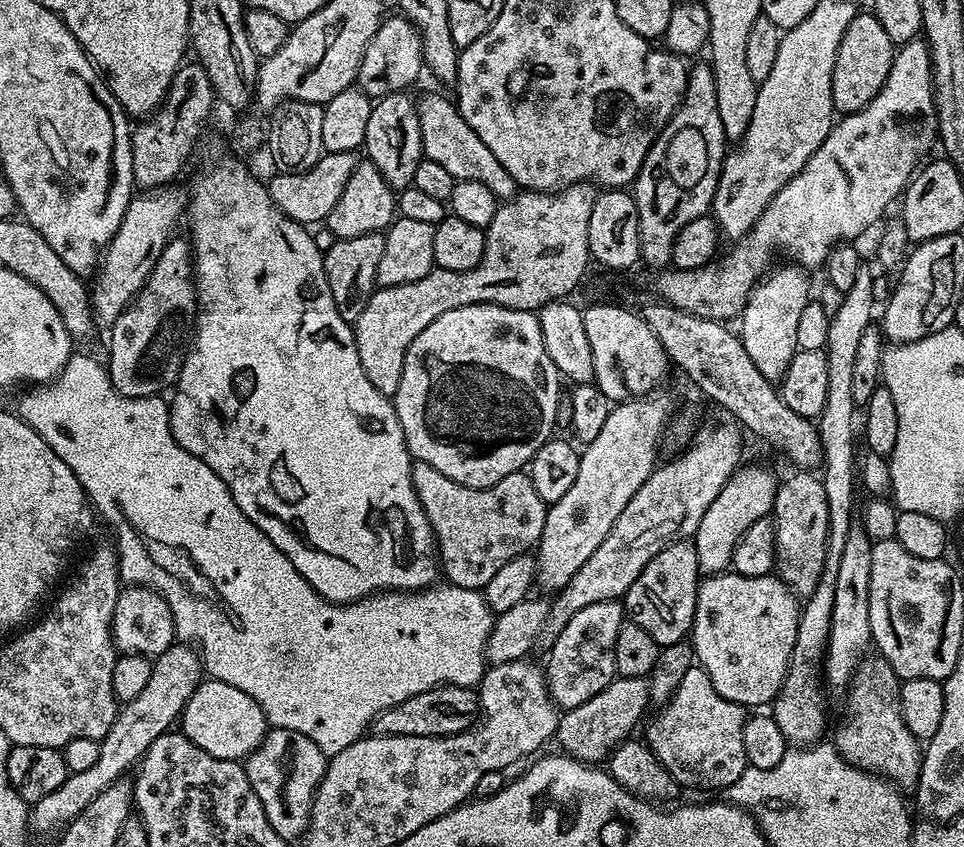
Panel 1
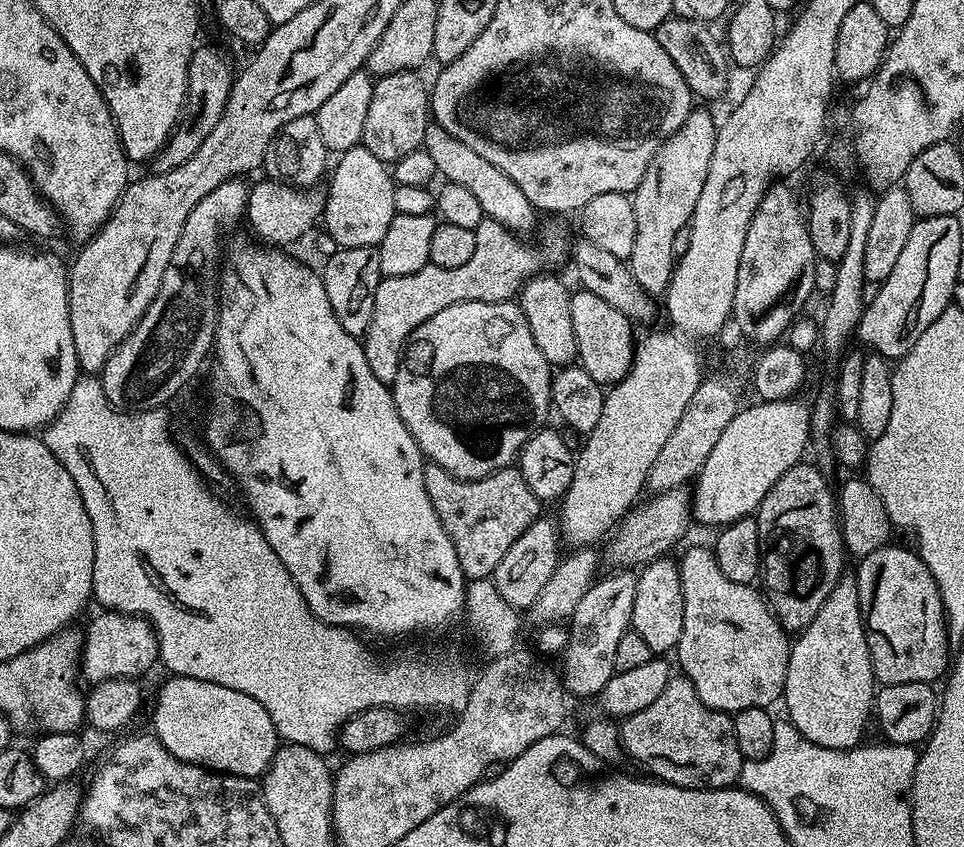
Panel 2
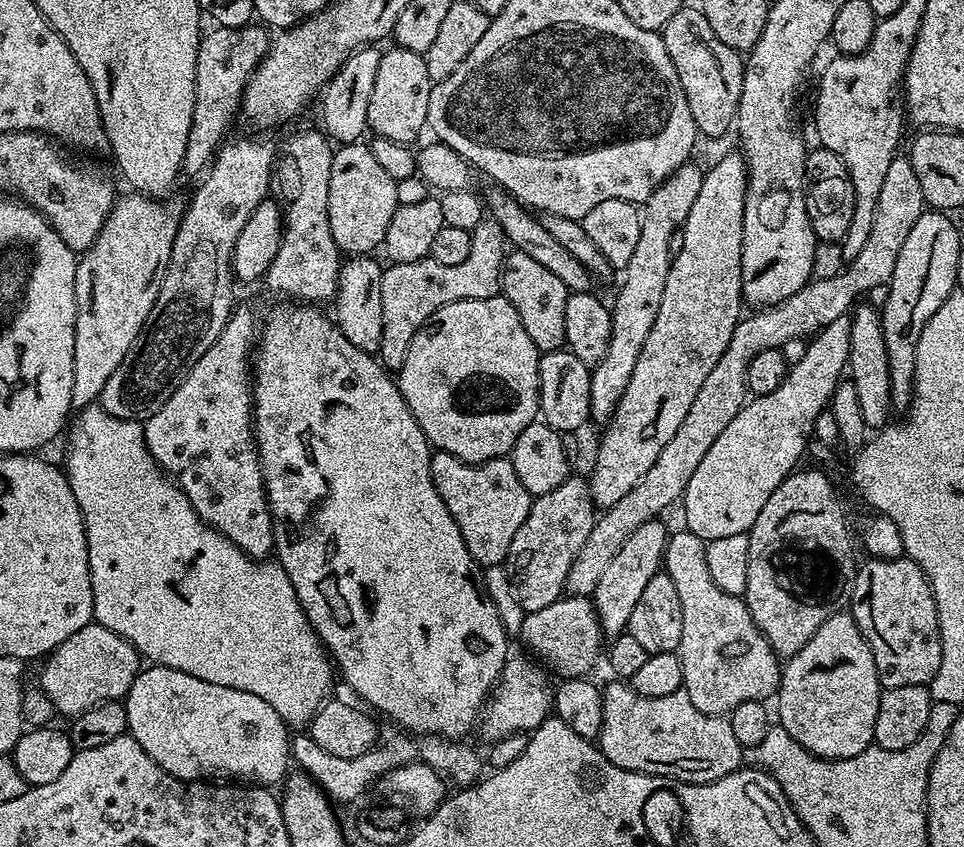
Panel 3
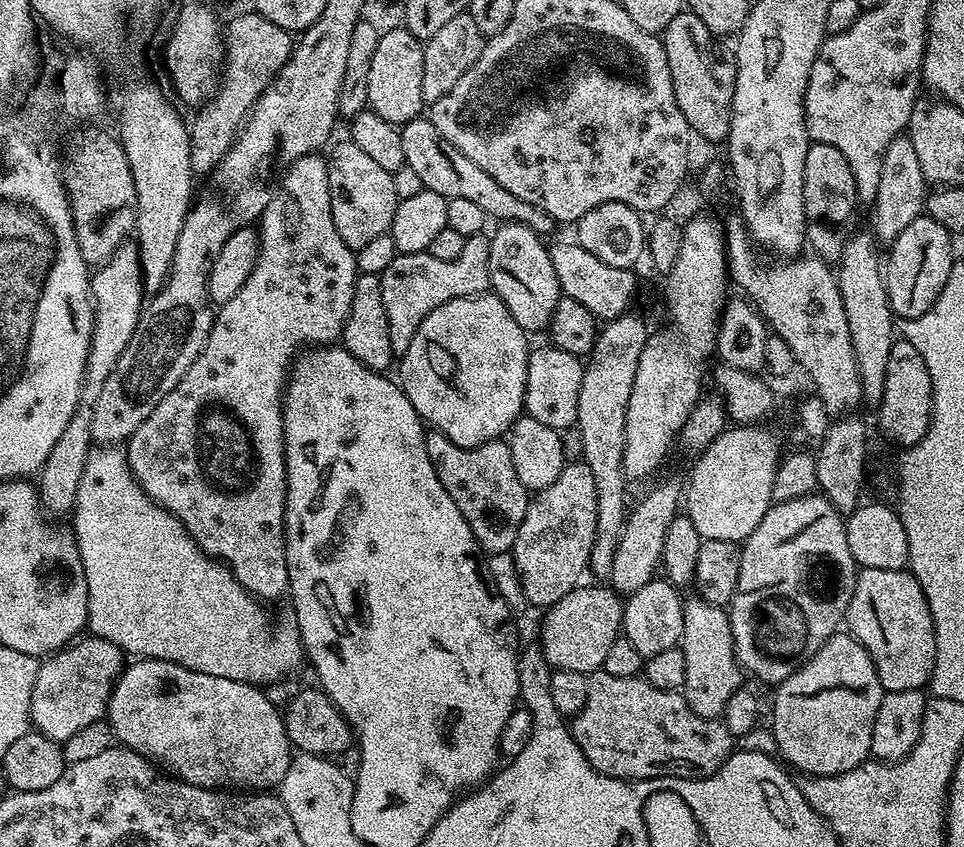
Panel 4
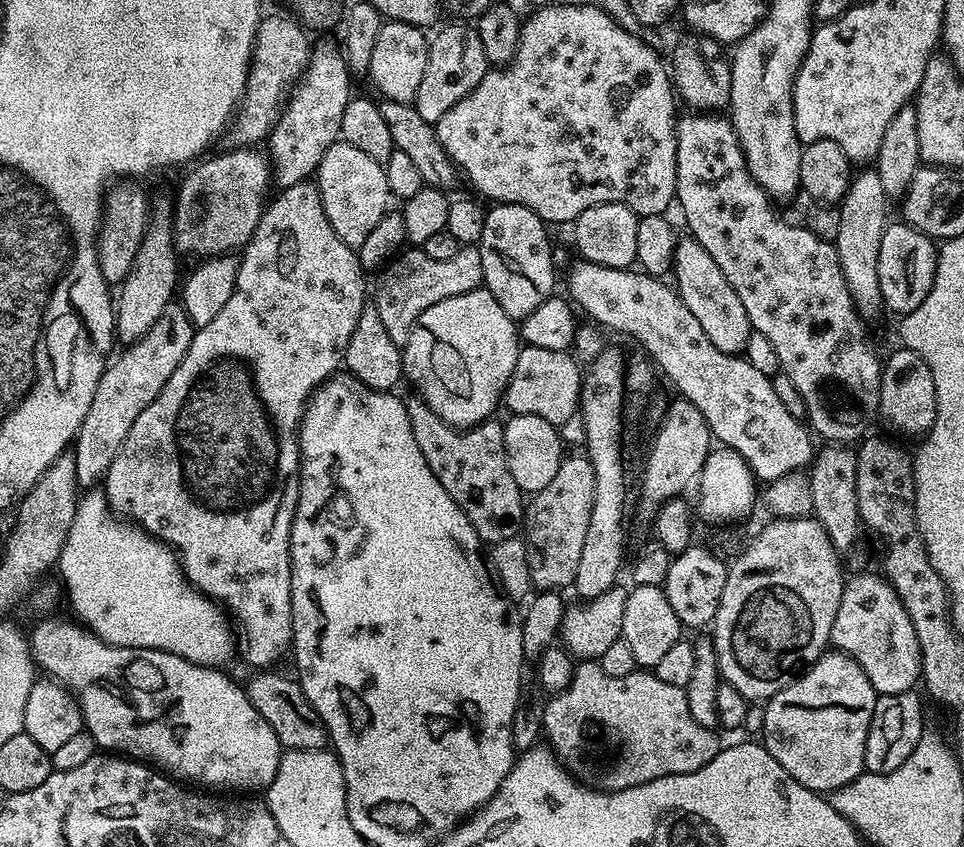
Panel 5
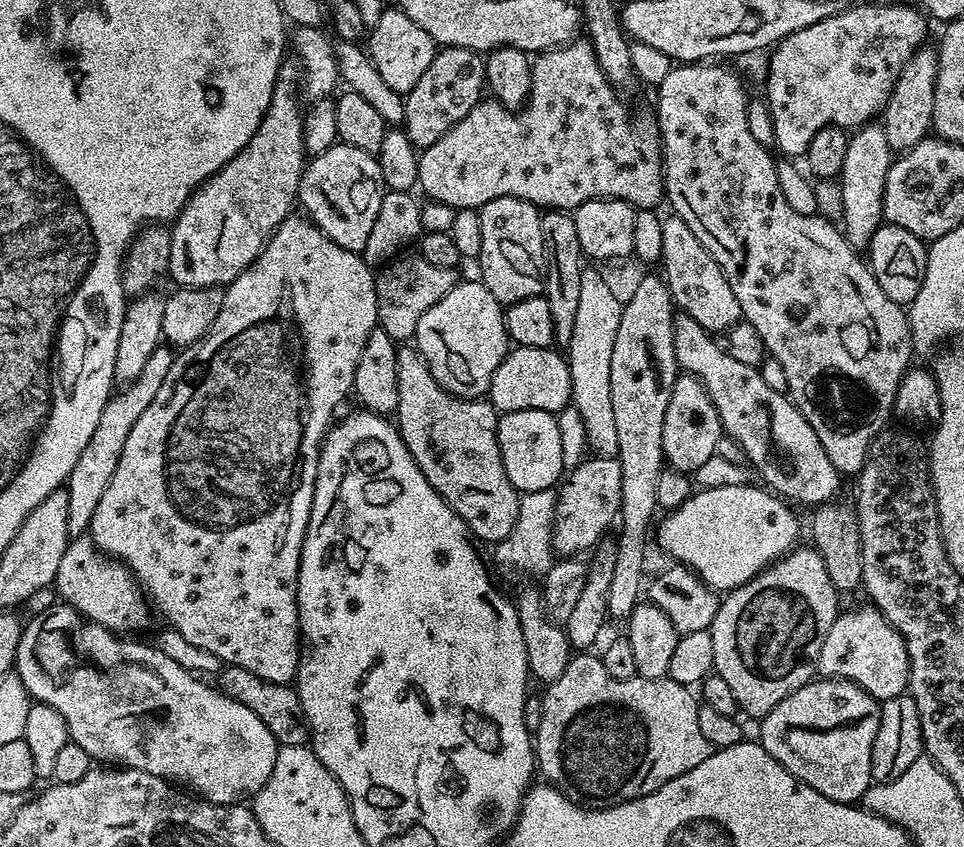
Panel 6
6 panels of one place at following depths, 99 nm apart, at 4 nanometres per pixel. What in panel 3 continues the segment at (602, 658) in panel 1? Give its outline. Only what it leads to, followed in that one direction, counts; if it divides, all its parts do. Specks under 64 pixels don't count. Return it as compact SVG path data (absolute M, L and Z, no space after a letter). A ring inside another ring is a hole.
M651 519L635 529L618 554L610 561L610 566L602 575L601 581L594 593L594 603L597 618L603 635L615 638L627 629L630 614L634 614L634 606L638 598L642 598L642 590L646 590L650 578L654 578L661 571L664 558L664 547L668 544L670 528L663 524L663 519Z

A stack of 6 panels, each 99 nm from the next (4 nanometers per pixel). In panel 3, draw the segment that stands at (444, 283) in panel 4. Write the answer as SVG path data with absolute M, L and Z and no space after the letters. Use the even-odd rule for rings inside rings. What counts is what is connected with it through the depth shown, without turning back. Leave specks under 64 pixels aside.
M485 218L471 234L470 255L458 266L442 266L442 262L425 258L418 262L389 263L381 271L378 290L382 294L382 342L378 359L385 369L400 369L414 334L442 306L459 300L490 298L500 292L500 273L506 255L503 230L495 220Z

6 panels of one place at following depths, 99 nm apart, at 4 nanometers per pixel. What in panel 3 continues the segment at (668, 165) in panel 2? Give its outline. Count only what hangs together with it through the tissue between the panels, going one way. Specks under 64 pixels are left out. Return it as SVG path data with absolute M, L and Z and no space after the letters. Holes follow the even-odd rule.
M689 162L674 170L674 174L670 174L670 178L662 181L658 190L654 190L654 194L650 194L650 198L642 205L638 242L630 262L622 270L624 288L617 290L616 301L611 301L610 304L612 325L606 354L602 354L600 361L591 369L591 419L597 420L600 426L607 425L612 419L614 410L630 382L630 374L634 374L634 366L638 366L638 354L642 354L642 346L646 346L646 338L650 338L654 318L658 318L658 306L662 306L662 290L666 290L666 274L670 274L674 239L683 229L686 218L690 214L690 206L694 206L698 198L698 190L702 190L703 181L702 168L699 168L695 162Z

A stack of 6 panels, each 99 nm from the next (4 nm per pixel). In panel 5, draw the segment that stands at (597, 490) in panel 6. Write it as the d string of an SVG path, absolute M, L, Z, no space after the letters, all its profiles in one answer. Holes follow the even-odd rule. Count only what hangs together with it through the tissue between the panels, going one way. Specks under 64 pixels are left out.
M565 455L552 481L527 501L522 525L522 539L526 546L530 578L540 590L564 590L578 574L582 546L586 543L586 529L594 502L594 466L587 455Z

